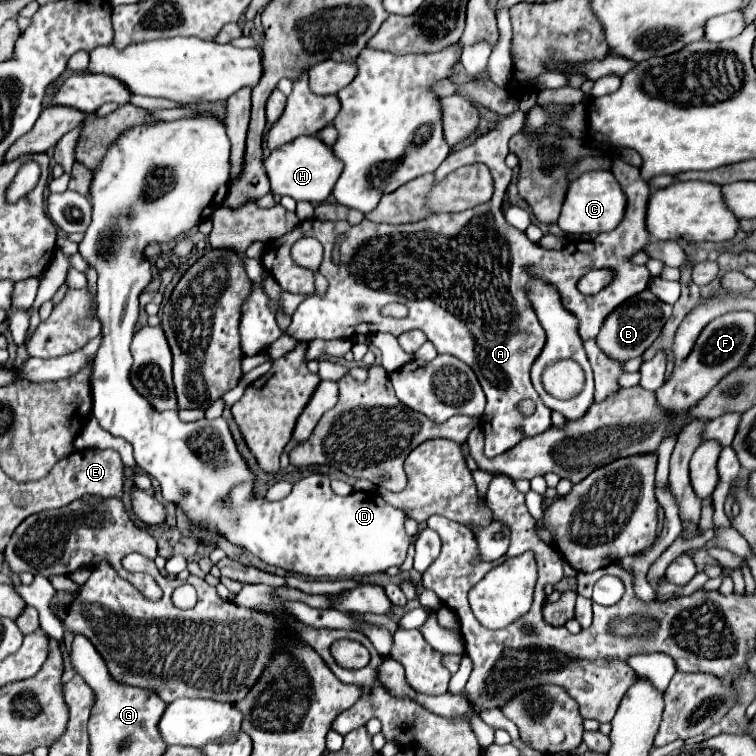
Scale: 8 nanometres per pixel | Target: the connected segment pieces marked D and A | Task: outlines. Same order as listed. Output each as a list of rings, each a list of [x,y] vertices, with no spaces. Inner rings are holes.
[[[200,112],[200,116],[196,118],[182,118],[182,120],[174,120],[174,122],[158,122],[154,126],[140,126],[140,128],[132,128],[128,132],[124,132],[116,144],[112,144],[112,148],[108,148],[100,168],[94,172],[94,180],[92,180],[92,188],[90,188],[90,202],[92,202],[92,224],[88,228],[88,232],[84,234],[84,240],[78,244],[80,246],[80,254],[82,258],[98,270],[98,286],[96,286],[96,314],[102,320],[102,336],[104,336],[104,344],[100,346],[100,350],[104,350],[104,408],[92,408],[92,412],[96,414],[98,424],[110,432],[112,436],[122,436],[124,440],[128,440],[134,446],[134,460],[138,464],[140,470],[144,470],[148,476],[156,478],[162,486],[162,496],[168,502],[174,502],[178,506],[182,506],[182,510],[188,514],[188,518],[196,524],[200,524],[202,528],[210,530],[210,532],[218,532],[220,536],[224,536],[228,542],[242,546],[246,552],[252,552],[254,556],[258,556],[262,562],[266,564],[274,564],[280,566],[288,572],[298,572],[304,576],[316,576],[316,578],[330,578],[330,580],[338,580],[338,578],[356,578],[356,576],[370,576],[376,572],[384,572],[390,566],[402,566],[406,560],[406,552],[408,552],[408,544],[410,544],[410,536],[404,530],[404,520],[406,514],[402,514],[400,510],[392,508],[390,504],[386,504],[382,500],[382,496],[378,492],[352,492],[348,496],[338,496],[332,492],[330,488],[330,478],[326,474],[310,474],[306,478],[302,478],[300,482],[294,484],[292,492],[280,500],[280,502],[268,502],[262,498],[254,498],[252,496],[252,472],[246,468],[244,460],[240,458],[236,444],[232,440],[232,434],[228,430],[228,424],[224,418],[216,418],[216,420],[196,420],[196,422],[180,422],[176,412],[156,412],[148,400],[144,400],[140,394],[136,394],[136,390],[132,388],[132,384],[128,382],[128,368],[132,366],[132,356],[130,356],[130,342],[134,336],[134,326],[138,320],[138,296],[142,294],[142,290],[148,286],[150,278],[152,278],[152,270],[148,260],[144,258],[144,246],[148,242],[172,242],[176,236],[190,232],[192,228],[196,228],[204,218],[210,216],[210,210],[214,212],[218,206],[222,206],[224,196],[228,192],[230,180],[228,180],[228,168],[230,168],[230,140],[224,132],[224,124],[214,118],[212,114]]]
[[[516,110],[494,130],[480,136],[474,144],[454,150],[436,170],[434,176],[436,182],[440,182],[444,180],[444,174],[450,174],[456,168],[484,162],[494,178],[494,196],[482,206],[464,212],[436,212],[424,220],[408,224],[374,224],[364,218],[360,224],[350,226],[344,220],[322,222],[312,218],[300,222],[282,238],[266,244],[262,254],[264,268],[272,272],[280,288],[304,296],[292,316],[292,324],[286,330],[286,334],[294,336],[296,340],[310,342],[314,338],[354,338],[354,334],[376,332],[390,332],[398,336],[400,330],[418,328],[434,342],[440,354],[452,354],[466,362],[476,372],[488,398],[484,410],[484,454],[488,458],[514,448],[522,440],[518,426],[524,426],[526,436],[538,436],[550,428],[550,410],[544,406],[530,380],[530,368],[544,348],[546,334],[536,318],[532,302],[528,300],[526,274],[522,268],[526,264],[540,268],[542,280],[554,288],[560,288],[562,304],[580,318],[578,332],[582,341],[586,341],[586,354],[596,380],[594,396],[598,402],[604,402],[608,396],[620,390],[618,378],[624,374],[624,362],[612,360],[604,350],[600,350],[595,337],[606,316],[612,314],[620,302],[636,296],[650,284],[650,274],[616,274],[614,282],[594,296],[584,296],[576,288],[578,280],[592,268],[636,268],[632,256],[650,244],[650,232],[646,228],[650,188],[640,178],[638,168],[632,168],[622,160],[614,160],[612,174],[628,196],[628,208],[622,224],[616,230],[600,234],[590,242],[570,242],[564,246],[564,250],[544,250],[542,246],[530,242],[524,232],[506,222],[504,196],[512,178],[512,170],[506,166],[504,158],[508,156],[508,140],[522,128],[524,112]],[[340,232],[344,232],[348,238],[340,246],[342,264],[334,266],[330,258],[334,238]],[[304,236],[312,236],[324,246],[324,258],[318,266],[318,274],[328,280],[328,290],[324,294],[316,292],[316,272],[302,268],[292,260],[290,248]],[[390,302],[404,304],[408,308],[408,316],[382,316],[382,308]],[[522,400],[532,400],[536,404],[534,414],[526,416],[518,410]]]

